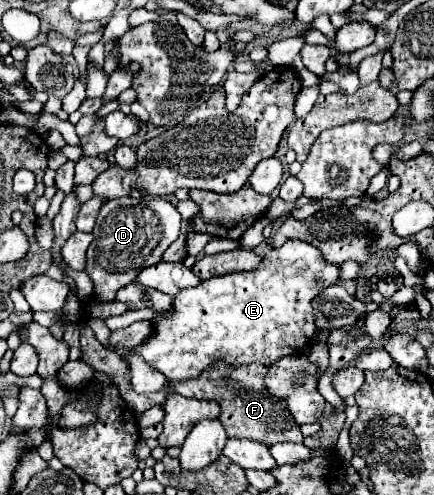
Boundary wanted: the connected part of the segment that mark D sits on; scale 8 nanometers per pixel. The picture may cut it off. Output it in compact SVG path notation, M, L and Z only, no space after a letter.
M118 197L106 201L92 229L94 241L86 253L84 271L90 275L94 293L88 301L84 301L84 307L88 309L94 301L114 301L118 289L132 283L142 269L156 265L164 251L178 239L180 219L180 213L166 197Z

